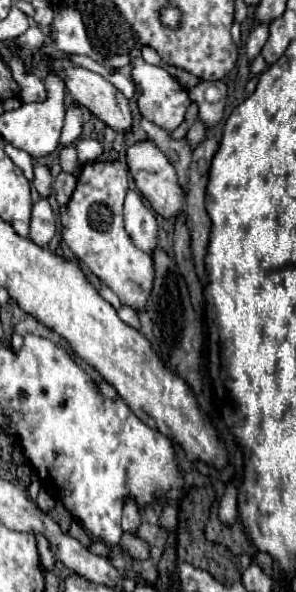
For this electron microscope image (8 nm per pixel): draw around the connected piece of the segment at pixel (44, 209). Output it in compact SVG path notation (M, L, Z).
M46 198L38 200L32 208L32 222L30 222L30 238L38 246L48 246L48 242L56 234L56 216Z

